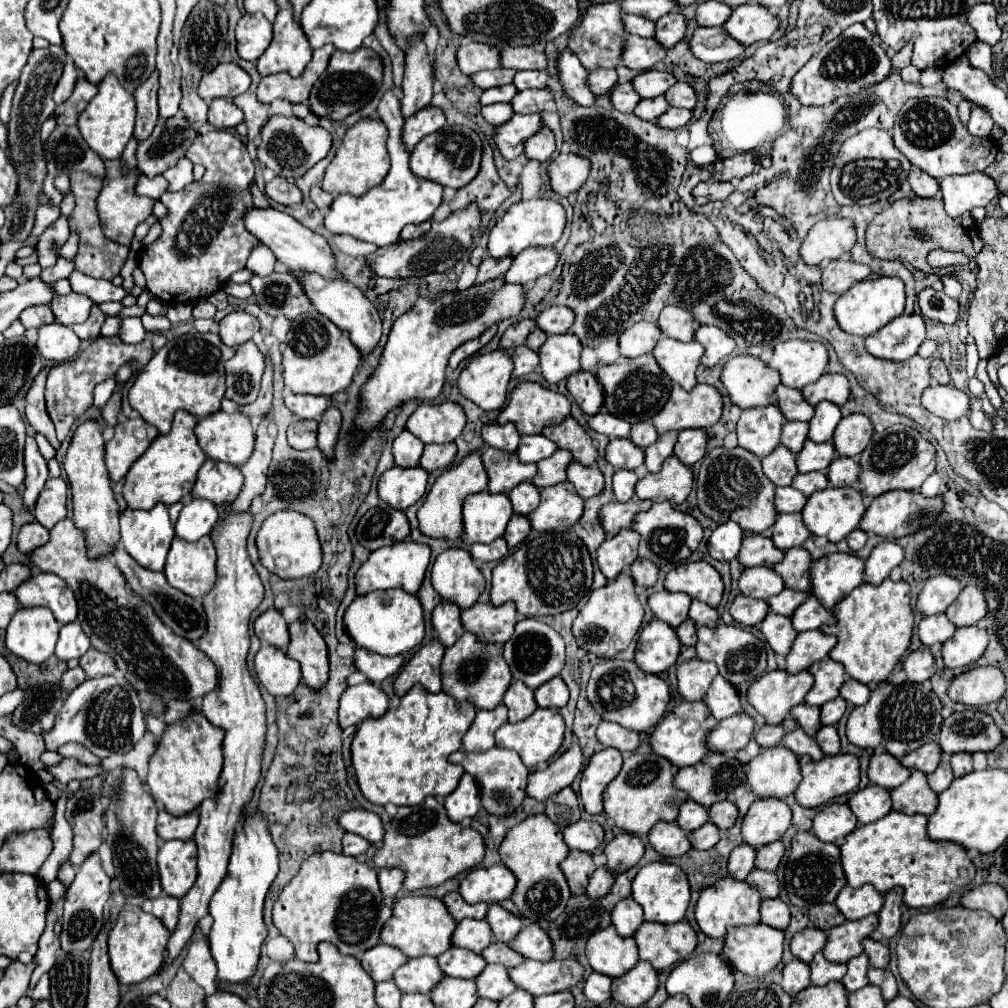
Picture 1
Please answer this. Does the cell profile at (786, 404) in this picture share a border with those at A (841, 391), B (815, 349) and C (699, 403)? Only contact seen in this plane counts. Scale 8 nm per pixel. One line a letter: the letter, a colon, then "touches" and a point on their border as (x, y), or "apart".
A: touches (806, 399)
B: touches (791, 387)
C: apart

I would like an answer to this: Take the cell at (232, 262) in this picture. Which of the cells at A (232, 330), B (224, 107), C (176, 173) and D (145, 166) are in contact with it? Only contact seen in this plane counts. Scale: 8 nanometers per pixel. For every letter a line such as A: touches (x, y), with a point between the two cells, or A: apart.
A: apart
B: touches (224, 129)
C: touches (180, 189)
D: touches (191, 145)

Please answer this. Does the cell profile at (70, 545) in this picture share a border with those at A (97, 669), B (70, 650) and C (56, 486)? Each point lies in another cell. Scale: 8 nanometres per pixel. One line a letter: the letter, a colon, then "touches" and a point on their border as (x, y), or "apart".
A: touches (106, 653)
B: touches (84, 631)
C: touches (57, 522)

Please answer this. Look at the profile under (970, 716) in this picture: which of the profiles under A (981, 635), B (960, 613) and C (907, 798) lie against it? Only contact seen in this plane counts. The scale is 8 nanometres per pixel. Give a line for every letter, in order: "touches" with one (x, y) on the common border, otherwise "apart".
A: apart
B: apart
C: apart

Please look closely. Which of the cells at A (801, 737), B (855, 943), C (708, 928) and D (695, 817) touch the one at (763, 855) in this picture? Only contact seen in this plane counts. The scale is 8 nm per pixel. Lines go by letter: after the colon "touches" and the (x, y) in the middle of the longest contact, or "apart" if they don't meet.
A: apart
B: apart
C: apart
D: apart

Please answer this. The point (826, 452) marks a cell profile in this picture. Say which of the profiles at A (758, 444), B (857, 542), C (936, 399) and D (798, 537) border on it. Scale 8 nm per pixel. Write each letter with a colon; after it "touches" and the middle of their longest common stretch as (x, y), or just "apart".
A: apart
B: apart
C: apart
D: apart

